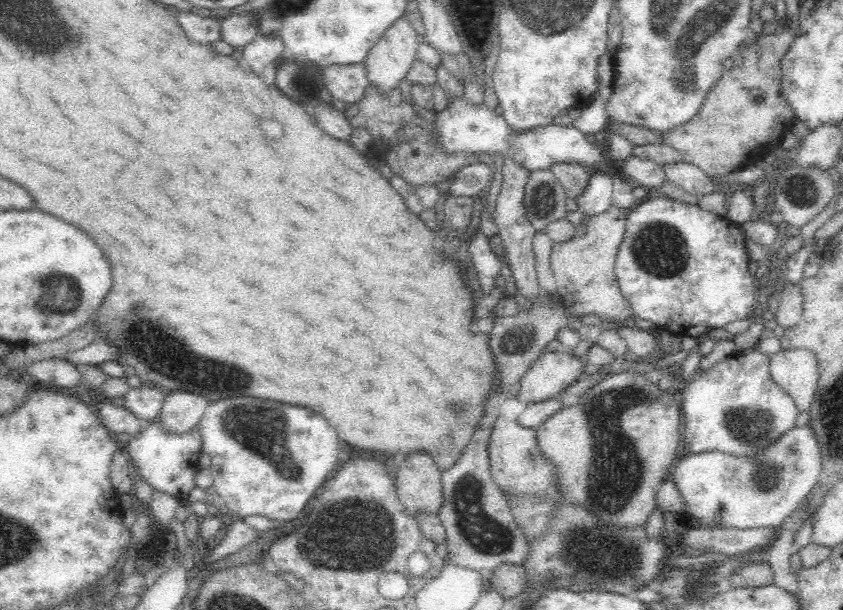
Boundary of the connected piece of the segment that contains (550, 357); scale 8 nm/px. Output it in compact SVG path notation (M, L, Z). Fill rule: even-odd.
M548 350L532 364L522 378L517 399L532 404L546 397L554 397L568 386L576 384L586 372L587 366L591 366L589 360L576 356L573 350Z

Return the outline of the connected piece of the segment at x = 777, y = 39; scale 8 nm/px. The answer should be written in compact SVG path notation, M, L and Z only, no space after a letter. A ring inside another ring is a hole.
M788 12L775 16L774 32L760 34L758 38L733 58L734 64L726 66L723 74L710 86L702 98L702 106L688 120L665 132L663 143L680 151L682 161L692 163L710 176L723 178L756 162L764 153L779 148L782 140L792 131L794 111L780 95L780 60L796 36L796 20Z

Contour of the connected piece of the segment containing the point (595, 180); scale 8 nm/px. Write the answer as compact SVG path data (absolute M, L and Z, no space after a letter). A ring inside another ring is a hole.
M594 172L584 194L576 198L582 217L597 216L610 208L611 186L611 173Z

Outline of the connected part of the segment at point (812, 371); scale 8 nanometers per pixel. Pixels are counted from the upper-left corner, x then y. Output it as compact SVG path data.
M792 347L774 353L770 369L778 383L794 395L800 412L809 411L822 376L822 365L813 348Z

